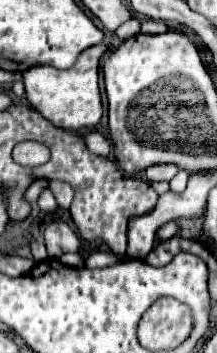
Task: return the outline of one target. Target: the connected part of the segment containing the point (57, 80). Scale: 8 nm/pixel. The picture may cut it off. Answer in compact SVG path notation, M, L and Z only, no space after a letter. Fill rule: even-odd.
M96 44L86 50L76 62L76 66L68 70L58 70L54 66L34 66L32 70L26 70L22 76L26 80L26 98L28 102L54 126L68 128L68 130L80 130L96 126L104 114L102 108L102 94L98 86L98 68L100 58L110 50L108 44Z

